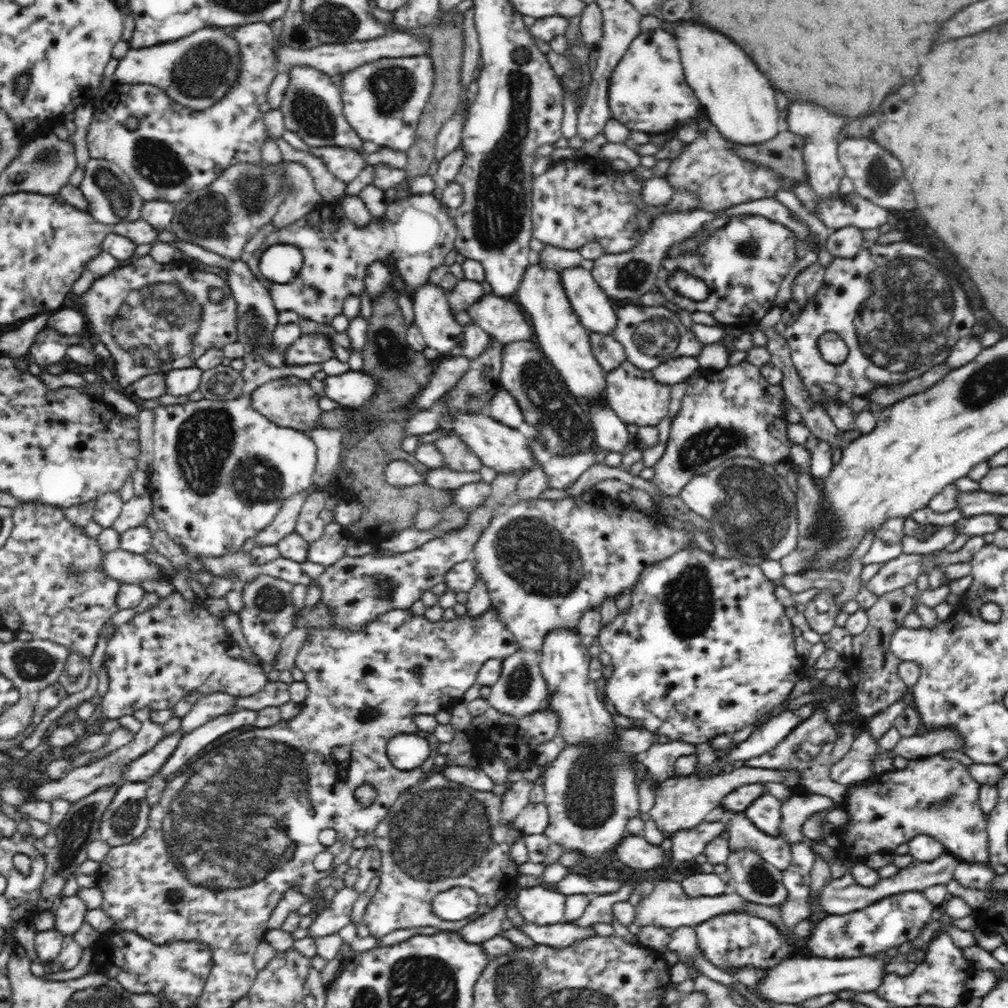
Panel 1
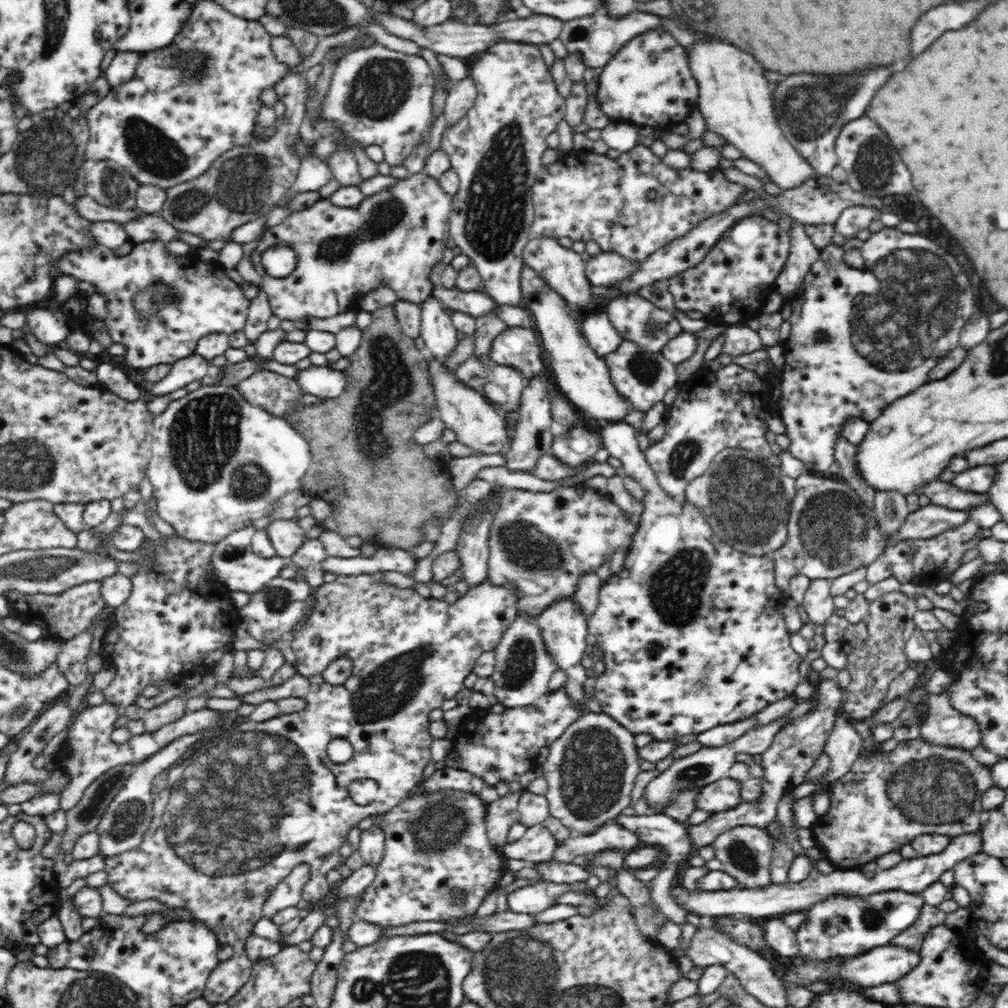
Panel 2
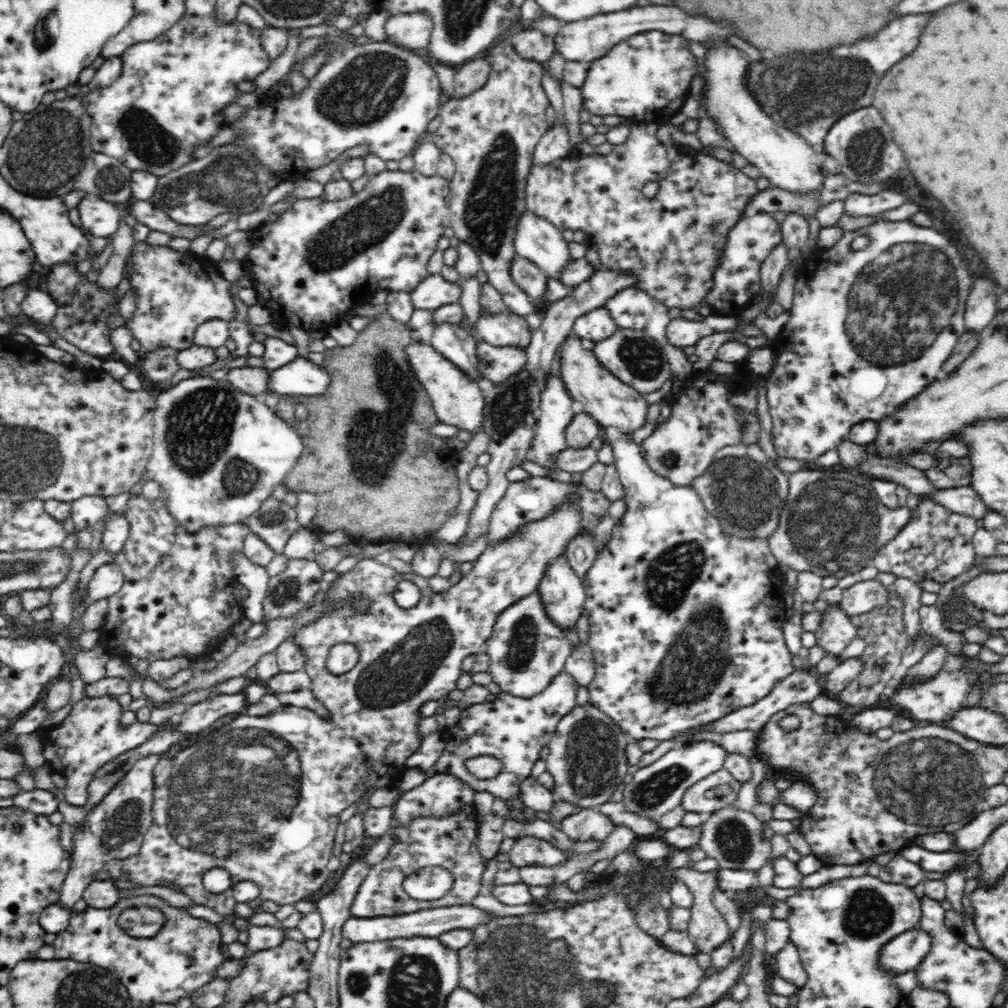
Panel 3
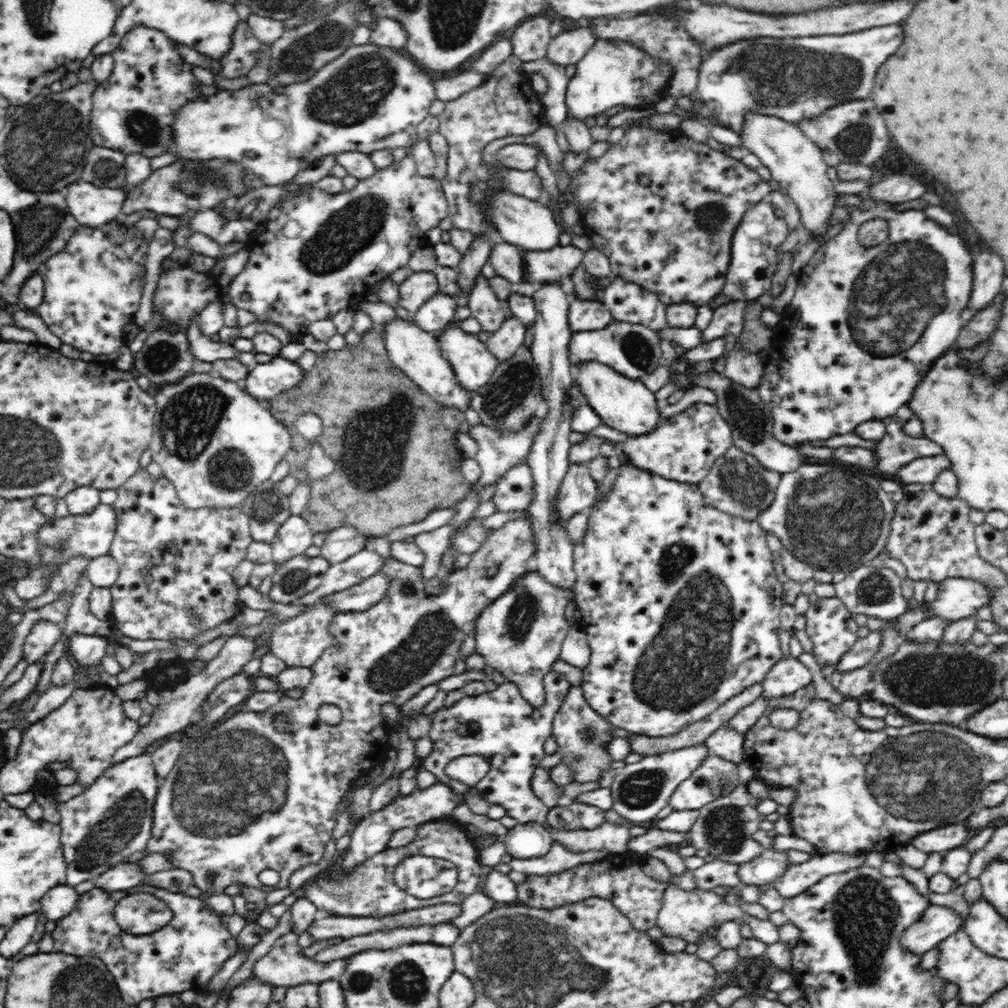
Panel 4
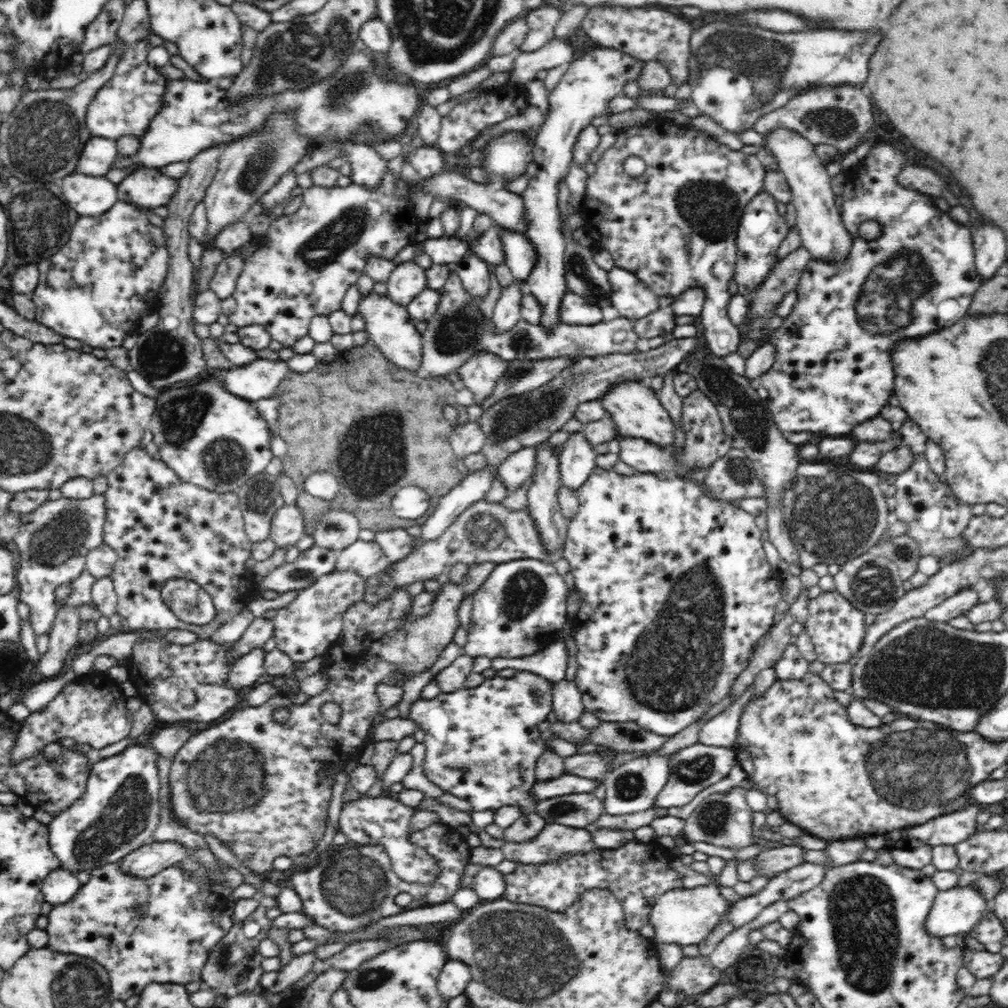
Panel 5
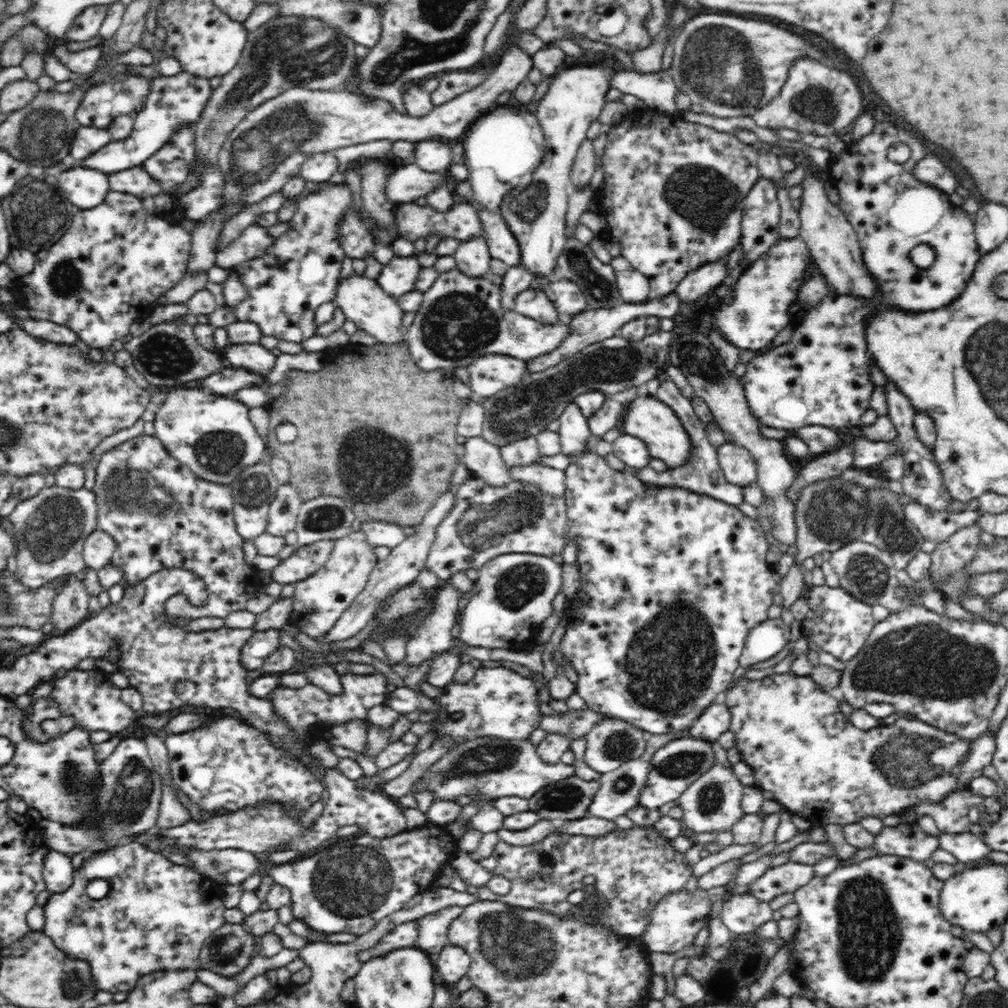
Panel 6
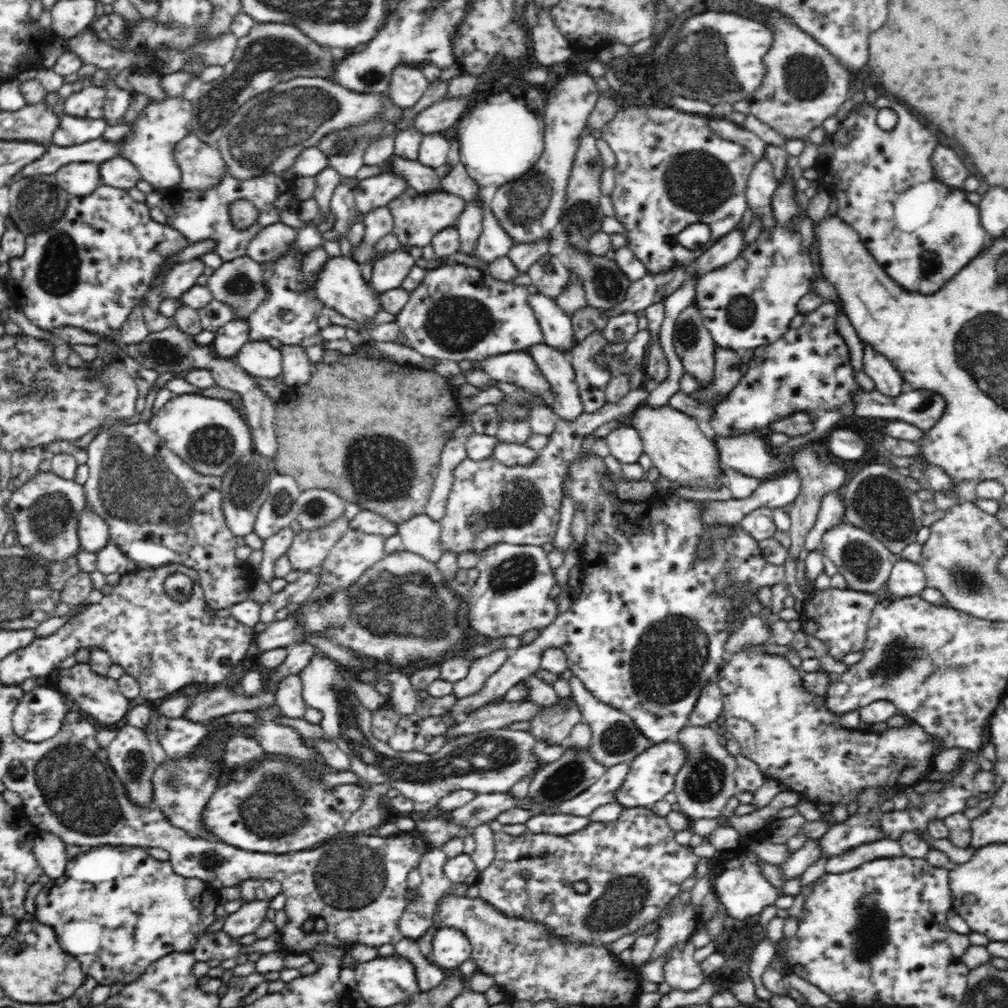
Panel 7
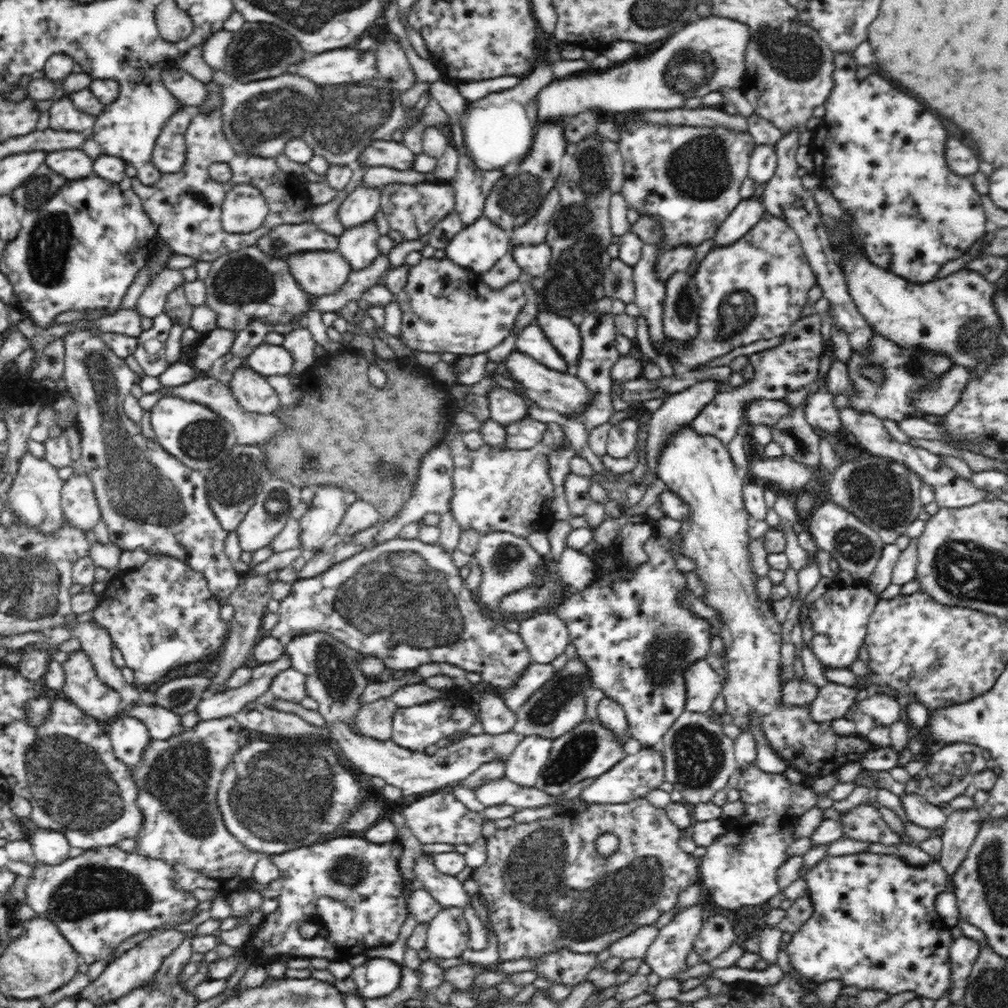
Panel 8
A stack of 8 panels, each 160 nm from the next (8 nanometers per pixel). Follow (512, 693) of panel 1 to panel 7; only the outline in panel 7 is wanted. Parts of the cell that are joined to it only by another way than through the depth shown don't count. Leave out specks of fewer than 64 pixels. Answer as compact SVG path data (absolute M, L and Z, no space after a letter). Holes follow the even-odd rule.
M498 542L480 552L480 560L475 568L480 572L480 576L470 589L470 596L466 601L466 607L470 610L466 617L470 619L470 629L474 630L476 635L479 634L488 639L520 637L523 633L533 629L542 630L554 622L556 614L558 614L558 597L552 600L550 592L557 582L550 559L541 547Z

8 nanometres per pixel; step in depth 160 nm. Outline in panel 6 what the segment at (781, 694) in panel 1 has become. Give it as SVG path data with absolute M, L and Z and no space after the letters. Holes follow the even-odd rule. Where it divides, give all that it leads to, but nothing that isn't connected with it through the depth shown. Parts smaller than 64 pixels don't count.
M592 450L576 457L564 470L564 477L564 499L568 517L565 540L577 542L576 563L583 581L578 597L571 600L569 626L566 628L562 643L556 649L560 650L564 659L568 660L578 673L578 681L575 683L578 696L593 712L632 723L644 730L648 736L690 728L711 703L721 698L726 687L732 682L732 674L739 666L739 659L750 630L769 620L767 613L773 605L774 596L780 593L782 580L778 572L772 570L772 566L766 561L771 539L763 534L758 520L746 516L739 507L683 488L647 485L628 471L610 468L605 457Z

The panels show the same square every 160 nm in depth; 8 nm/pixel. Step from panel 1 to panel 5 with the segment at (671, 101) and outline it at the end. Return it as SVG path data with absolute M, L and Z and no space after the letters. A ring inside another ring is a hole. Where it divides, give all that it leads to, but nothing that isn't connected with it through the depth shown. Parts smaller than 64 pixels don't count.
M597 46L576 57L558 86L548 98L548 118L540 128L534 145L534 160L528 166L528 186L520 197L523 202L523 222L527 222L528 236L535 250L534 268L526 278L526 289L534 295L542 307L541 325L550 327L560 323L558 308L563 294L568 291L565 281L565 236L560 229L561 212L558 206L558 183L564 180L573 162L575 142L582 130L591 125L594 118L606 114L610 101L623 95L628 82L638 81L644 62L615 48Z

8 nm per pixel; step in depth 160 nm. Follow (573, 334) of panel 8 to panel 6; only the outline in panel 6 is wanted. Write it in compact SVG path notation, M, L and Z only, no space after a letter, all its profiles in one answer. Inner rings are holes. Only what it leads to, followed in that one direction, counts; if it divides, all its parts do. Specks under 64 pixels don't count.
M528 288L514 300L514 311L543 323L557 323L560 320L556 307L543 289Z

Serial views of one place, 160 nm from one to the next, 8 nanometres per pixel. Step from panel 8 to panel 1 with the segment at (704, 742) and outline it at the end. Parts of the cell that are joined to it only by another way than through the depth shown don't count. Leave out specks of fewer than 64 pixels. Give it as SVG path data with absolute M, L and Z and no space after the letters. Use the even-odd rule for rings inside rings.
M731 851L726 865L727 886L744 900L773 907L787 899L783 871L750 851Z

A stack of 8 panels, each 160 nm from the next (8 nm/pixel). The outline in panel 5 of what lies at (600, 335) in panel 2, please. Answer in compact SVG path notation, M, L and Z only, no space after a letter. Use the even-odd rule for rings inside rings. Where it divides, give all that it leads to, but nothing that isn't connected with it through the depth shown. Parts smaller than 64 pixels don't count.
M567 291L560 302L560 322L566 324L582 324L590 326L602 322L602 309L594 304L586 302L579 294Z

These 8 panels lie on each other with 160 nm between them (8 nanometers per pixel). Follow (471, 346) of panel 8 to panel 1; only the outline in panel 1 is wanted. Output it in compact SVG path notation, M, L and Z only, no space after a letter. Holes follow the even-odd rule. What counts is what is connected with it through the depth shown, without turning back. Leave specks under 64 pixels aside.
M628 358L606 376L605 398L620 420L634 426L656 426L668 414L670 385L657 382L653 371L634 366Z

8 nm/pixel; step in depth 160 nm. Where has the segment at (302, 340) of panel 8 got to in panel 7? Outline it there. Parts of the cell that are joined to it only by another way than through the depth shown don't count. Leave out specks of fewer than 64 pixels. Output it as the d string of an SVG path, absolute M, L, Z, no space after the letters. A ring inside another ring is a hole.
M299 344L282 345L279 348L282 357L282 376L289 389L299 387L310 381L313 363L306 355L306 348Z

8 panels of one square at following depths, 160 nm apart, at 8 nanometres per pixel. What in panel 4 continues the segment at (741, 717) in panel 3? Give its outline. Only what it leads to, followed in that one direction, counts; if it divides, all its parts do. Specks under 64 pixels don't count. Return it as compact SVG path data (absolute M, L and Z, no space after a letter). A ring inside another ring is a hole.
M783 657L778 664L770 668L762 685L762 696L767 699L782 698L783 695L794 694L794 691L808 686L812 682L812 672L798 659Z

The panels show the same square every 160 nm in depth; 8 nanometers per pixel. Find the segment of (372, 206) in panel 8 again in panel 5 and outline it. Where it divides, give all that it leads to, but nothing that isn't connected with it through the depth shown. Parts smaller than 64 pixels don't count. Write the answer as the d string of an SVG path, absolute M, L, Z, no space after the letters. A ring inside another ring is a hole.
M440 172L440 176L430 177L430 180L424 180L424 186L426 190L430 190L430 196L448 196L449 198L456 198L460 202L466 202L468 206L477 210L479 214L487 214L494 225L500 229L506 229L506 231L512 231L514 233L524 234L527 230L527 222L523 222L523 202L522 197L515 192L508 189L490 189L482 183L474 182L472 179L466 180L464 176L456 174L456 172Z

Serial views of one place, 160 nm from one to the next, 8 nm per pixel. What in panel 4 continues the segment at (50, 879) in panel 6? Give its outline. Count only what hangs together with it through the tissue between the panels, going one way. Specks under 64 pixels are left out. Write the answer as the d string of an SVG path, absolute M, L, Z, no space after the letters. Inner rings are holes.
M67 884L52 886L42 896L41 913L45 915L47 920L56 922L58 919L70 914L71 910L74 910L78 898L79 895L74 886L68 886Z

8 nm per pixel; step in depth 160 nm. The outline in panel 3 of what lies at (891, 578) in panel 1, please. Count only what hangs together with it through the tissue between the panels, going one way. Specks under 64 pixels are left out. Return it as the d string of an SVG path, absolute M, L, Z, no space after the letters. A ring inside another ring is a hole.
M928 496L920 498L917 507L911 509L910 522L878 550L871 563L879 572L889 572L913 583L932 580L944 585L974 568L977 554L972 542L979 527L970 515L952 511Z

